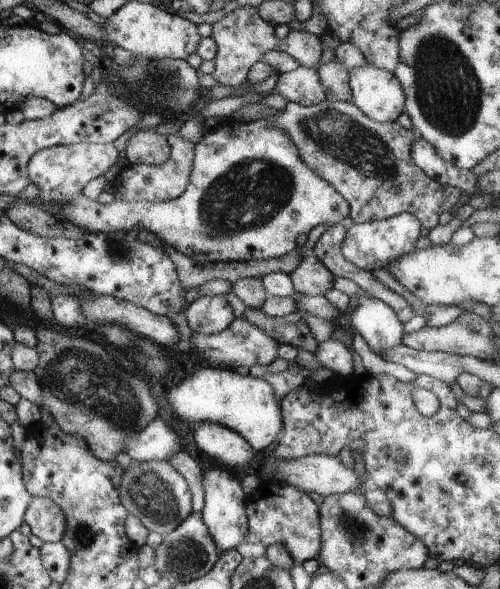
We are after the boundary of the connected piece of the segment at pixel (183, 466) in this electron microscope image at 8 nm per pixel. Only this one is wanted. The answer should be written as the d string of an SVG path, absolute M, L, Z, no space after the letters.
M182 450L169 463L188 481L192 493L192 513L200 513L204 506L205 494L202 486L203 470L199 460Z

